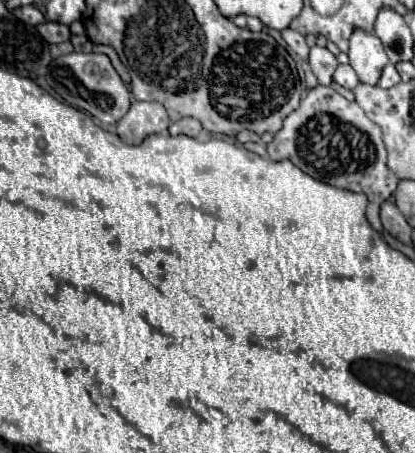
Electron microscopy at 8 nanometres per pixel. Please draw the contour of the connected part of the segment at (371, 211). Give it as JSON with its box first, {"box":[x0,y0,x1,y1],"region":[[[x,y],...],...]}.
{"box":[267,86,399,234],"region":[[[329,86],[309,90],[307,98],[301,100],[301,106],[285,118],[283,128],[275,134],[273,142],[267,146],[267,152],[271,160],[291,160],[315,180],[365,194],[369,198],[367,220],[373,230],[383,234],[379,208],[393,196],[399,178],[393,176],[387,166],[387,148],[383,144],[381,128],[365,116],[357,102],[345,100]]]}

